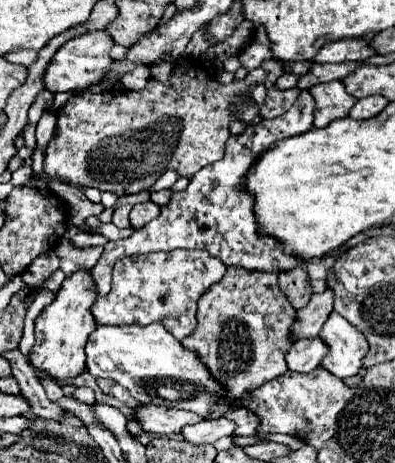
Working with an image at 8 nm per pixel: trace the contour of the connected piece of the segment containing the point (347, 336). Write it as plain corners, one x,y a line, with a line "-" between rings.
331,313
319,337
329,345
329,355
323,359
323,367
335,377
345,379
357,375
363,369
363,359
369,353
369,343
361,331
357,331
339,313

